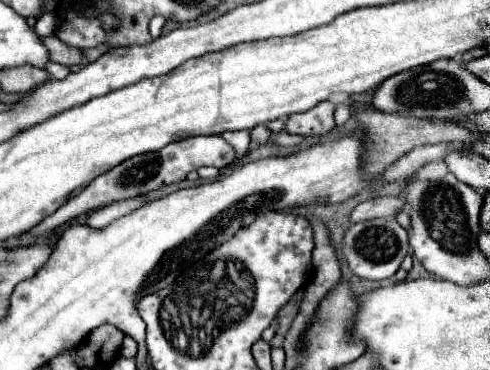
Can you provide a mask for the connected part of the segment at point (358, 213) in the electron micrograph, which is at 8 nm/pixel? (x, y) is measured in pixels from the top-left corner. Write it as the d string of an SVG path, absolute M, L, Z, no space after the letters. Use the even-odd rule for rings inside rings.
M373 197L363 203L359 203L351 213L349 221L367 221L367 219L377 219L377 217L395 217L397 211L405 211L407 205L399 197Z

